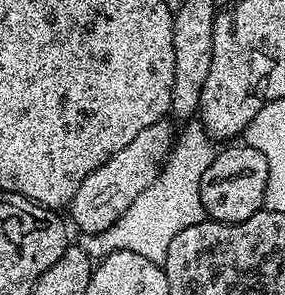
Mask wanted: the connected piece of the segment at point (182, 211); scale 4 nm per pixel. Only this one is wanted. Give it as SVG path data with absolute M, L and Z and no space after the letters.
M187 121L182 124L183 135L178 136L177 142L172 146L171 154L163 164L159 176L121 213L121 217L109 229L96 235L86 236L81 246L88 255L102 257L112 255L114 251L128 251L141 253L141 257L154 263L162 264L169 253L169 245L173 237L181 233L181 229L189 229L189 225L204 222L205 212L201 205L201 177L205 177L205 169L215 159L217 151L209 138L202 123Z

